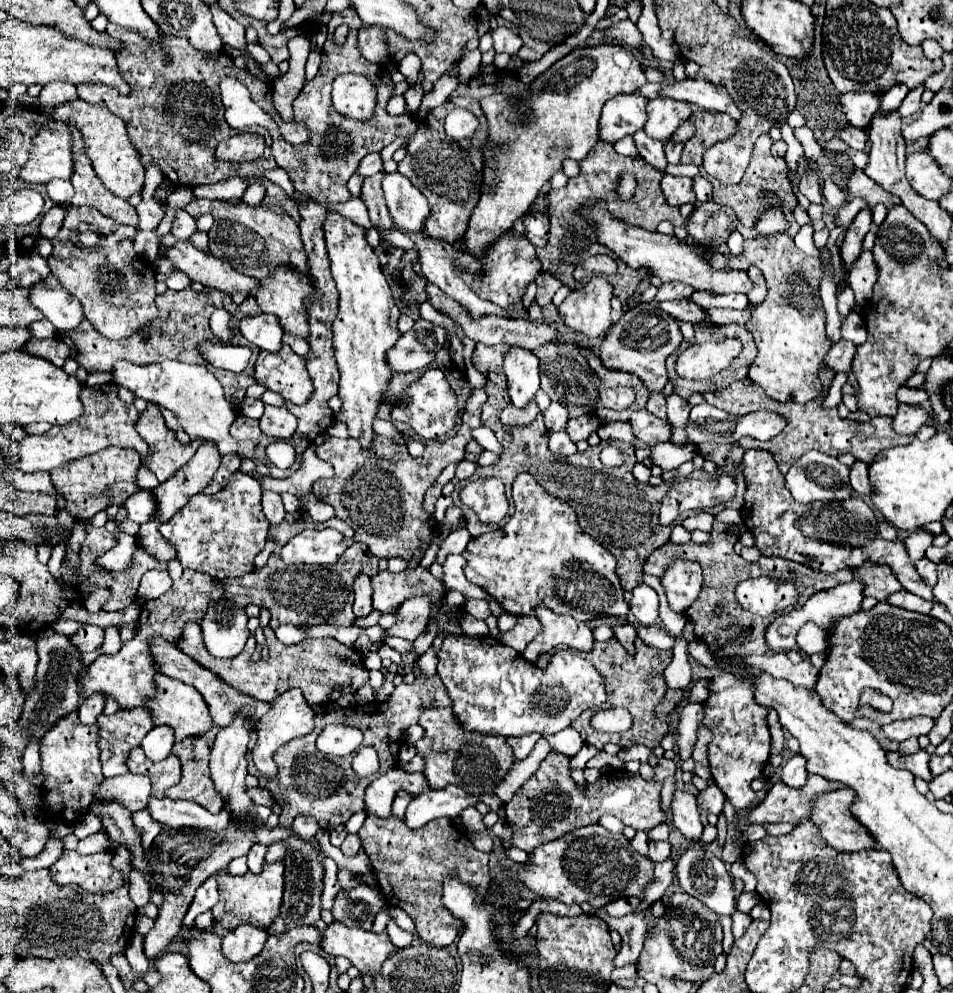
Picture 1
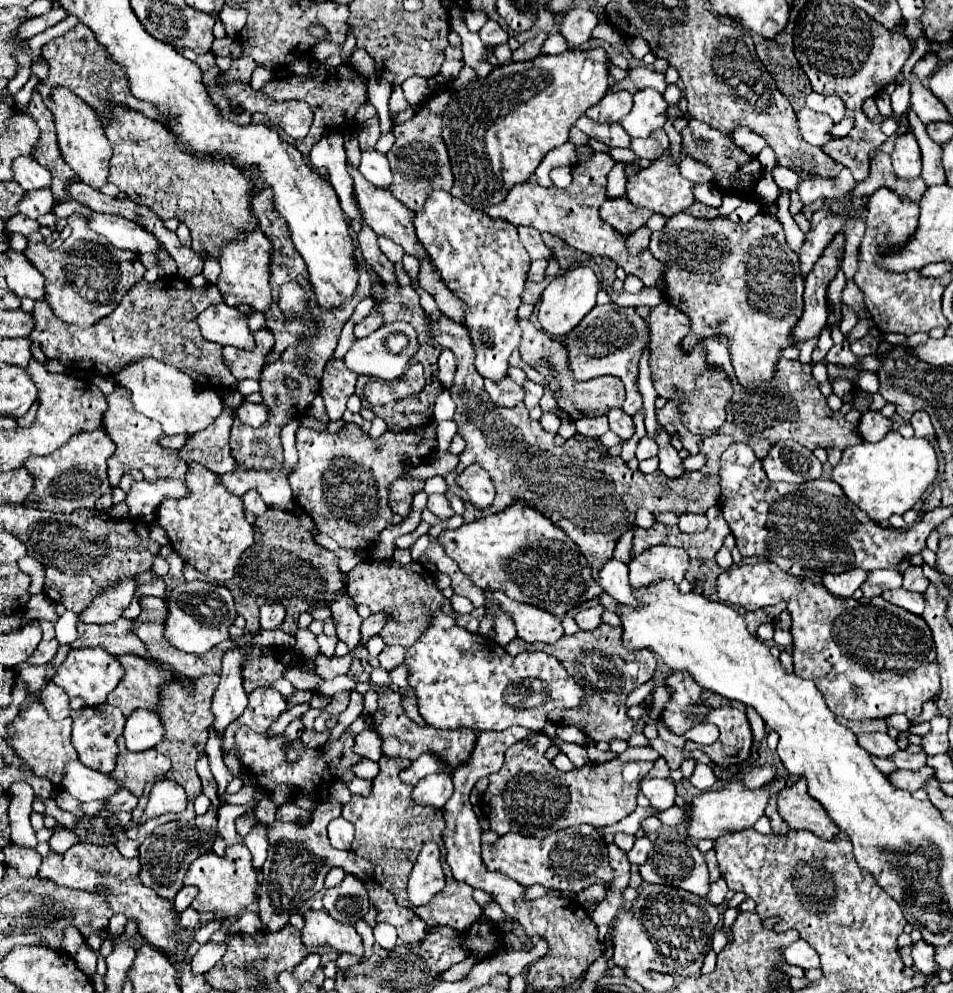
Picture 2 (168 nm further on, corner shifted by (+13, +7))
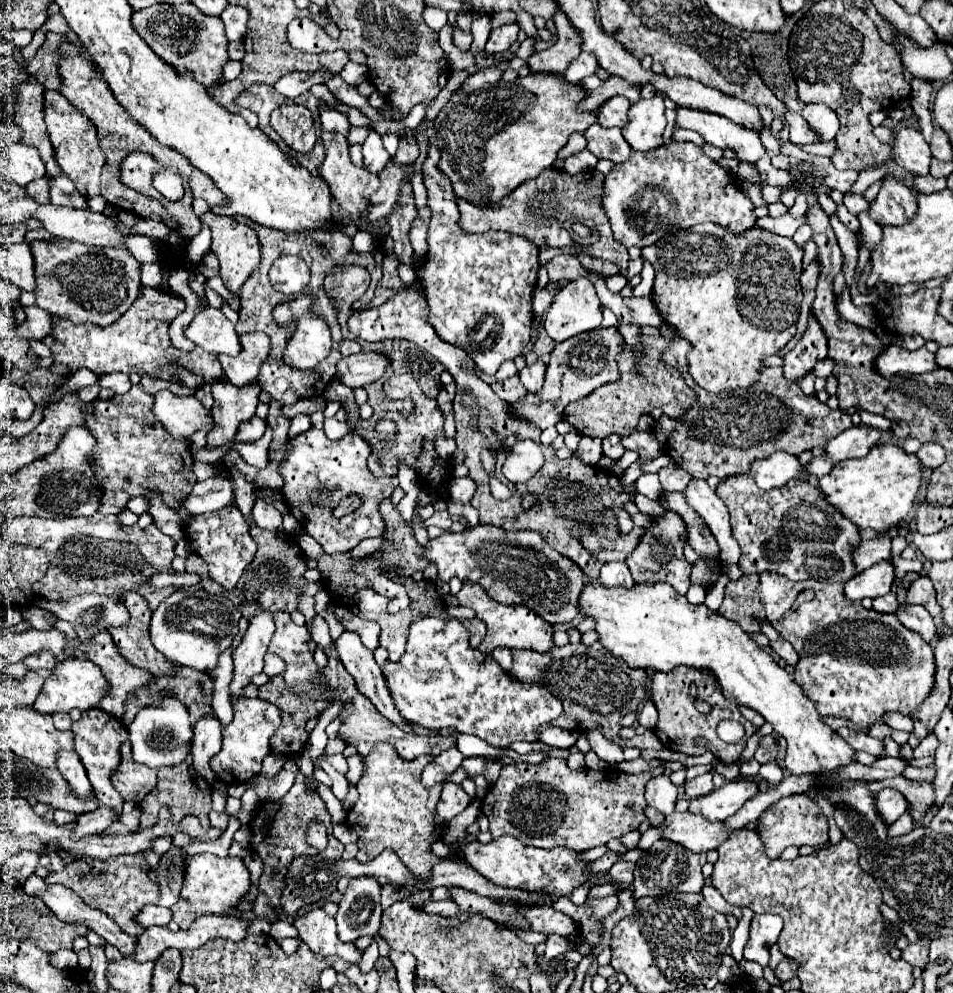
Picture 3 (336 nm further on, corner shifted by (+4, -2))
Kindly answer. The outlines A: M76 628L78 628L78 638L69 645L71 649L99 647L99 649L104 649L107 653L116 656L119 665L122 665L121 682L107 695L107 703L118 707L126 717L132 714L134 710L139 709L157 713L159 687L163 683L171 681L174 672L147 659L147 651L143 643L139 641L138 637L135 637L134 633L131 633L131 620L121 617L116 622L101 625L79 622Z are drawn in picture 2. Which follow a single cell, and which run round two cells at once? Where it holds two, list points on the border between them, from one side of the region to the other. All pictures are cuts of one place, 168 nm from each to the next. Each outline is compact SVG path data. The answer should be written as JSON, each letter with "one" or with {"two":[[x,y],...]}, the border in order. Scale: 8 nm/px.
{"A":{"two":[[116,656],[130,652],[146,659]]}}

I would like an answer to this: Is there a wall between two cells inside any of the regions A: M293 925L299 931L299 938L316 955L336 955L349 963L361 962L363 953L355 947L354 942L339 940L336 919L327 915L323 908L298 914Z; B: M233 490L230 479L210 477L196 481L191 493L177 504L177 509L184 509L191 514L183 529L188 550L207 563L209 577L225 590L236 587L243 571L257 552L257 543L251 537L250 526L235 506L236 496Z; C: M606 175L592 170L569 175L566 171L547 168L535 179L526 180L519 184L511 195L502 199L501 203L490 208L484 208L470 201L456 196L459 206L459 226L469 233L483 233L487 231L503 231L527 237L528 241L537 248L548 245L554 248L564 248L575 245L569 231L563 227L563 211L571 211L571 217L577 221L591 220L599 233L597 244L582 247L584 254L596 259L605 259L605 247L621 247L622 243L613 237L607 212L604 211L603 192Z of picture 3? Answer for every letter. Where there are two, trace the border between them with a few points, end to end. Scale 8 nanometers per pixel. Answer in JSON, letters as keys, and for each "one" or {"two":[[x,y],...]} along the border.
{"A":"one","B":{"two":[[234,505],[228,504],[218,510],[191,516]]},"C":"one"}

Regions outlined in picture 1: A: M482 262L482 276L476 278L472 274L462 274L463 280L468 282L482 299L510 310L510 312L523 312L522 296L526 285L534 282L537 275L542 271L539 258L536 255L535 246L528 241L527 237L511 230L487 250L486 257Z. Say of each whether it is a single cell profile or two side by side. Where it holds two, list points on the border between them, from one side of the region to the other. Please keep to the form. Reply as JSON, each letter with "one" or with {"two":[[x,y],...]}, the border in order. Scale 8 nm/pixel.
{"A":"one"}

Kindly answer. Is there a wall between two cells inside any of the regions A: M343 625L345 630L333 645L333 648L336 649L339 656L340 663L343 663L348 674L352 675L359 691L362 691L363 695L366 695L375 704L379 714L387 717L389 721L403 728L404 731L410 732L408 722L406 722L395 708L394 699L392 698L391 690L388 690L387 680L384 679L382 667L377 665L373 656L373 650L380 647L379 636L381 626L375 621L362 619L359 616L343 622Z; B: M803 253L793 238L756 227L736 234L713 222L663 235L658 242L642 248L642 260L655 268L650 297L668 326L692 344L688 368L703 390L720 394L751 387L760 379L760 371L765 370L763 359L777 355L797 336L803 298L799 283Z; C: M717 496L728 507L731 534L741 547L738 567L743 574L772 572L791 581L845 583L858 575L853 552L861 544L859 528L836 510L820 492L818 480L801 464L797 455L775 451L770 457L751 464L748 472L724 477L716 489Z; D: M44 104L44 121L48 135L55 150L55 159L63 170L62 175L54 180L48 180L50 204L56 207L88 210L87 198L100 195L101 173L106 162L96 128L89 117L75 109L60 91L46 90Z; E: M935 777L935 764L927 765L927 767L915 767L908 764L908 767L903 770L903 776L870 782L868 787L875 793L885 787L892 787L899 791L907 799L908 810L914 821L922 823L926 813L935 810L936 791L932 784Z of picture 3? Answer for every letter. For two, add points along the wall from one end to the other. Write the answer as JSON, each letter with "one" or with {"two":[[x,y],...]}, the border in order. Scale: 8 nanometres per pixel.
{"A":{"two":[[345,630],[353,630],[361,638],[361,641],[372,650]]},"B":"one","C":{"two":[[748,472],[755,483],[765,490],[782,486],[794,479],[811,476]]},"D":{"two":[[63,174],[81,194],[87,197]]},"E":{"two":[[901,776],[916,780],[931,783]]}}

